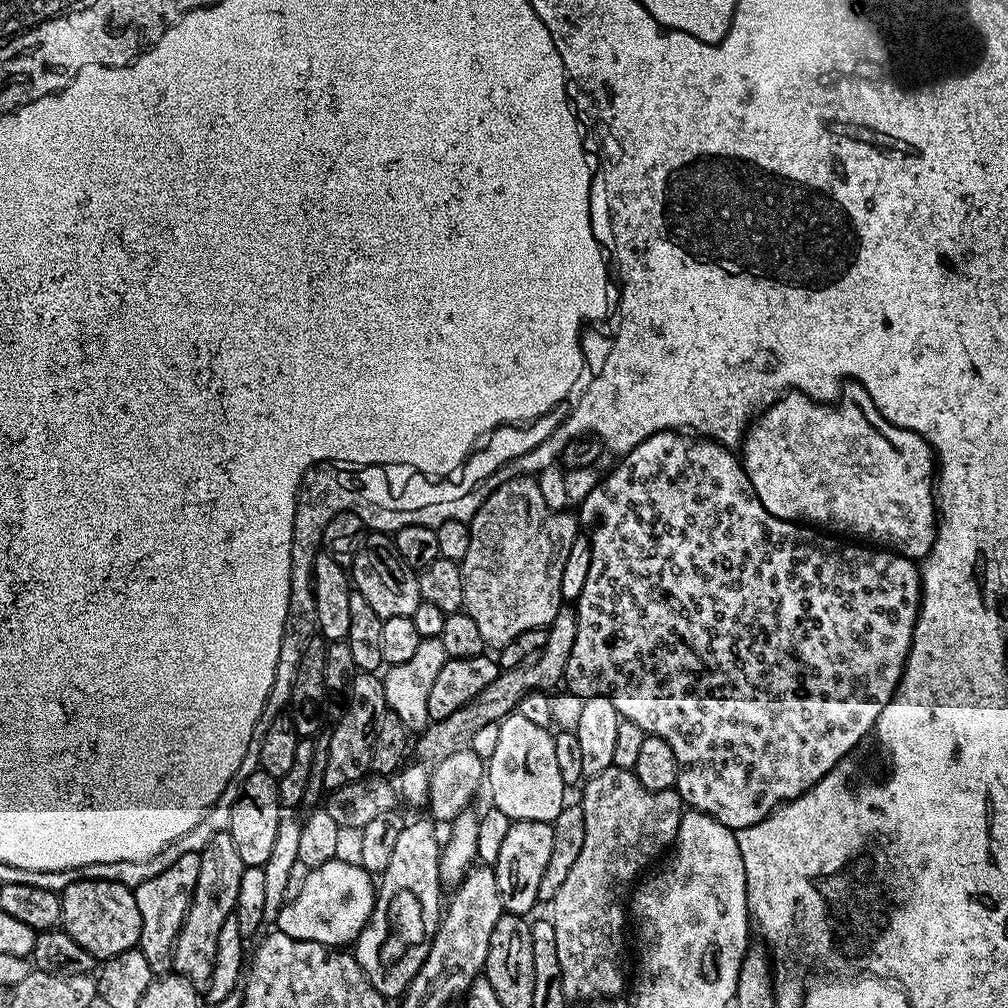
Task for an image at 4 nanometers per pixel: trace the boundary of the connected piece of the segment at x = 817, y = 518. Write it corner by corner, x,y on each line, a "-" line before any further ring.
855,382
845,383
835,402
812,400
809,396
805,396
803,392
795,390
785,392
779,400
775,400
765,412
760,413
749,424
742,441
743,448
742,463
744,472
754,486
754,494
758,494
762,506
766,506
766,510
770,510
770,514
774,514
783,520
804,521
809,525
819,526
821,529
831,530
836,534
849,532
852,535
849,537
855,538
857,541
871,542
873,545
883,546
885,549
899,552
901,556
907,556
909,560
917,562
923,561
930,549
934,547
938,527
938,509
934,499
934,453
932,447
917,432
900,428
897,424
888,421
879,408
874,406
870,394
862,385

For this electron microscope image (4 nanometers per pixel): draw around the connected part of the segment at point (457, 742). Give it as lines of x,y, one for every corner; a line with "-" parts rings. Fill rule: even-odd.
561,607
559,614
552,620
547,627
548,637
543,649
535,658
529,659
527,662
518,665
514,669
501,671
498,678
494,678
494,682
490,682
490,686
486,686
486,690
482,690
482,694
478,694
466,706
462,706
462,710
454,710
454,714
450,714
450,718
442,718
429,723
423,732
419,733
414,740
414,756
416,752
417,761
435,762
442,758
450,758
450,754
458,754
458,750
469,747
475,732
482,730
482,726
490,726
511,716
517,711
520,700
527,692
539,692
541,690
552,690
555,684
559,685
564,679
564,671
566,670
566,662
570,658
570,650
574,650
574,634
576,633
576,613
571,607

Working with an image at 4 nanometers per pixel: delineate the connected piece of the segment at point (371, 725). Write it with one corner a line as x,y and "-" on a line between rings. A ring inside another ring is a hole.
357,671
346,693
348,705
336,724
336,729
327,737
330,742
327,759
325,786
328,790
341,788
350,782
358,782
369,775
372,766
372,747
376,737
376,727
382,714
388,711
384,681
376,672

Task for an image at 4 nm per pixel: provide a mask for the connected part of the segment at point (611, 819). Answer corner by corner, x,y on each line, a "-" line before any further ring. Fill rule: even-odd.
631,768
602,770
602,774
587,777
583,788
584,797
579,797
578,803
586,814
586,839
582,841
582,850
574,867
570,874
566,874
566,882
558,886
558,894
550,902
554,946
558,946
558,966
562,966
562,986
568,997
616,996
626,988
624,923
630,920
630,897
634,885
641,879
640,871
655,856
663,857
675,845
686,805
675,788
657,792
646,790

